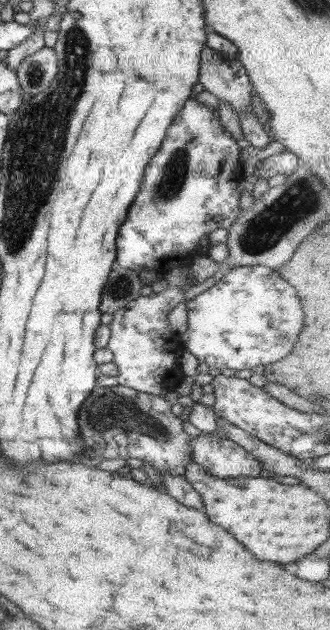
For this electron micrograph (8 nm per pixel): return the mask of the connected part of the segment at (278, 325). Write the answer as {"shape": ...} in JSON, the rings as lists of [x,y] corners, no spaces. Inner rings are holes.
{"shape":[[[238,266],[224,272],[224,277],[208,290],[186,302],[187,331],[180,334],[183,351],[193,353],[199,363],[215,369],[241,371],[277,363],[293,351],[304,326],[304,310],[296,288],[272,268]]]}

